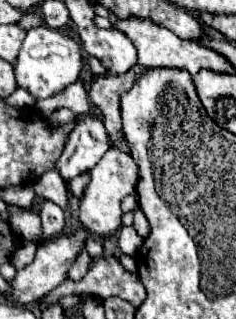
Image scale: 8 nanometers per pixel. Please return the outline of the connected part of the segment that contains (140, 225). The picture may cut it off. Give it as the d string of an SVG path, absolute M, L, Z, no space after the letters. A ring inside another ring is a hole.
M137 209L137 211L135 211L135 223L133 223L133 227L135 227L135 231L137 231L141 237L147 237L147 235L149 235L149 231L151 231L149 221L147 221L147 217L143 215L143 211L141 211L141 209Z

